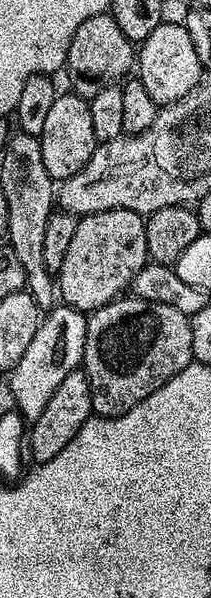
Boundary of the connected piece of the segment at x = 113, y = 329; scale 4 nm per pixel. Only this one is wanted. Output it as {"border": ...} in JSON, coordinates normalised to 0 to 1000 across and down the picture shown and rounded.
{"border":[[[573,497],[417,527],[389,619],[417,632],[436,686],[479,701],[635,684],[905,605],[910,535],[806,510]]]}

